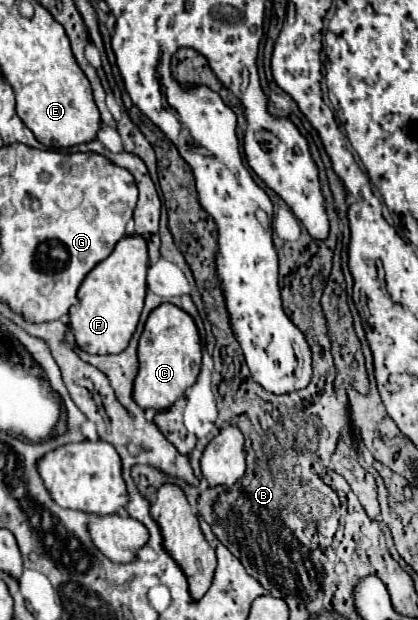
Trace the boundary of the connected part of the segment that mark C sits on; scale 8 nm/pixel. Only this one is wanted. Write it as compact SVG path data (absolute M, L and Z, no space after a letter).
M160 305L150 313L138 341L138 373L132 387L132 399L144 411L168 411L184 397L184 391L196 383L200 361L200 335L192 317L176 305Z

